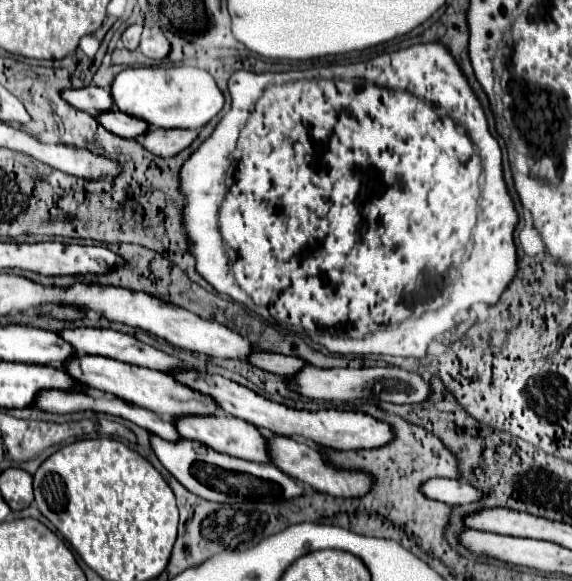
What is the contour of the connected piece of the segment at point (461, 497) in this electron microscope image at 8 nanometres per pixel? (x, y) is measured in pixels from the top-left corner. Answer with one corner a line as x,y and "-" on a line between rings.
430,479
428,483
422,485
424,495
436,501
442,501
446,505
466,505
466,503
476,503
482,499
482,491
472,487
468,481
460,479

